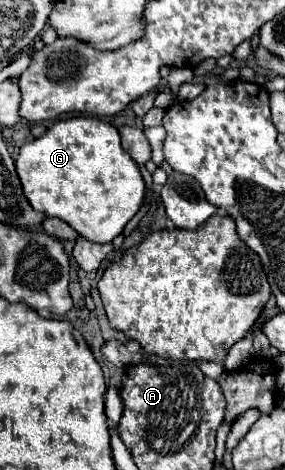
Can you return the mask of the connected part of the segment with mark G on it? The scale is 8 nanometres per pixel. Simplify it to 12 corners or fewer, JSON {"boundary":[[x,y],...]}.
{"boundary":[[98,117],[22,145],[30,205],[110,243],[146,183]]}

